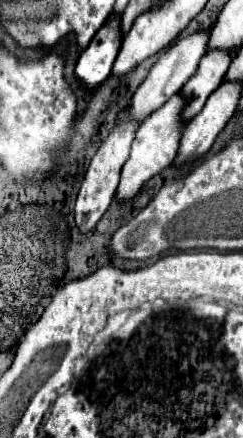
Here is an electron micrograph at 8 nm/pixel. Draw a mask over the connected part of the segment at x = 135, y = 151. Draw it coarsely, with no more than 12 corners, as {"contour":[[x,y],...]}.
{"contour":[[177,93],[141,123],[117,203],[173,163],[187,101]]}

